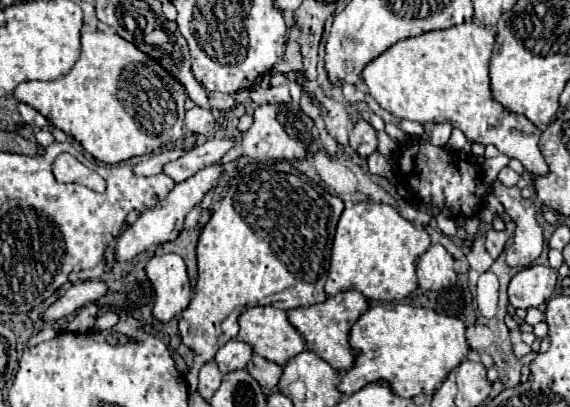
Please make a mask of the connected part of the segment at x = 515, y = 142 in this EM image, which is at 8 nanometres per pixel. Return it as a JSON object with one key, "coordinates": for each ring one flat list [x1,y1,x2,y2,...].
{"coordinates":[[463,23,457,27,441,29,441,31,427,31,417,37,401,39,399,43,391,45,385,53,375,57,361,73,363,83,367,85,369,95,389,113,401,119,413,119,419,123,441,123,449,121,453,127,461,129,467,139,481,143,481,145,495,145,501,153,511,159,519,159,523,167,531,175,549,175,549,167,539,151,539,129,523,115,507,113,497,101,491,99,489,93,489,57,493,49,495,37,493,33,485,31,475,23]]}

